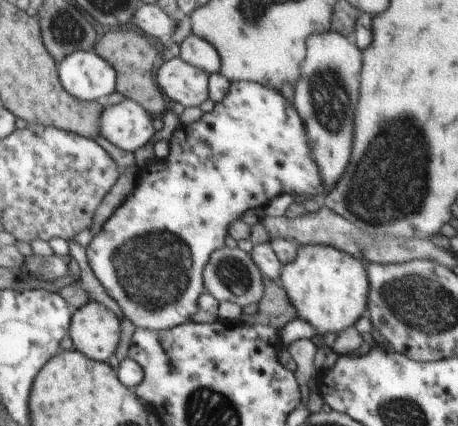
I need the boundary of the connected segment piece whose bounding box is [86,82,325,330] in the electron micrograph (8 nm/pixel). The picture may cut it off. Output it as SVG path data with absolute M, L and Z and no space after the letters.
M254 82L231 83L224 100L215 103L214 110L207 112L202 117L189 125L180 124L173 132L169 140L169 155L164 159L155 158L139 168L138 176L142 174L140 182L134 186L134 192L128 194L126 200L112 213L112 215L102 224L100 232L92 237L91 242L86 247L86 254L92 272L104 287L106 294L116 300L120 306L123 316L126 316L136 328L146 328L148 330L169 329L183 322L190 321L198 310L198 297L204 293L203 271L209 263L210 256L220 248L225 247L225 240L228 236L229 228L235 220L242 220L245 211L254 208L266 207L270 201L283 194L289 194L296 200L323 197L324 186L322 178L318 172L312 154L310 154L310 144L308 144L306 130L304 130L302 120L296 112L292 102L288 102L281 92L268 88L264 84Z

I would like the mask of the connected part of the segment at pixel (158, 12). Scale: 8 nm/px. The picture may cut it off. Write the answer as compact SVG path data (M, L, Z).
M142 3L131 17L132 27L163 41L173 36L179 26L179 20L169 16L157 4Z

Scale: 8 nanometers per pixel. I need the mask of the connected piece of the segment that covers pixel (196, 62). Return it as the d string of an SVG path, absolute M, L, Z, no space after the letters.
M192 33L179 45L179 57L192 66L205 70L209 75L221 69L220 55L207 40Z

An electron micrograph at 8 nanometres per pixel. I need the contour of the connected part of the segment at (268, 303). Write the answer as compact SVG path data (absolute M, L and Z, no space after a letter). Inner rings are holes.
M264 277L263 284L264 296L258 302L258 316L264 322L268 322L272 328L281 329L285 324L297 318L298 314L288 302L288 296L279 282Z

